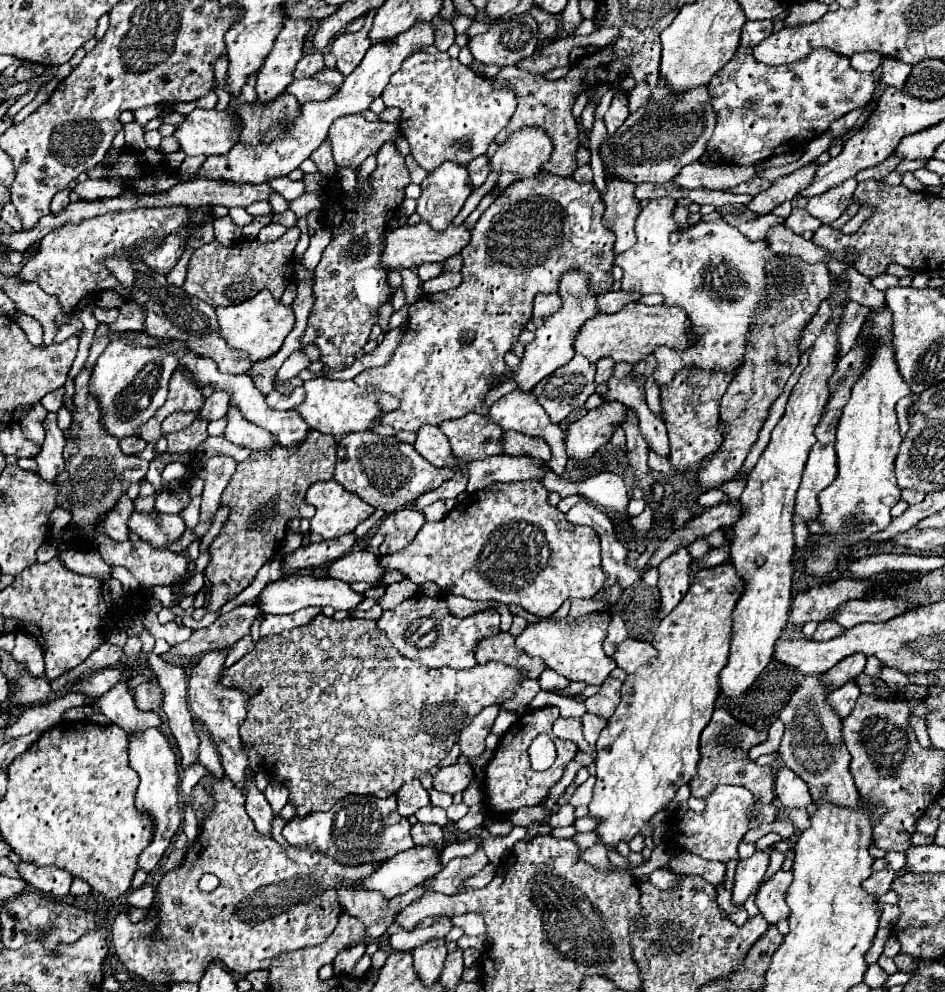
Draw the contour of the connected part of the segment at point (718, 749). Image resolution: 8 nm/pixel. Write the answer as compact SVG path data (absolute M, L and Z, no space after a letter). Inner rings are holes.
M714 709L710 723L704 727L700 735L700 763L698 773L690 781L692 797L708 797L718 785L742 785L750 789L760 803L772 803L774 799L774 773L770 765L758 765L756 761L748 759L748 751L754 745L760 745L768 739L768 731L754 729L742 721L738 721L728 709Z

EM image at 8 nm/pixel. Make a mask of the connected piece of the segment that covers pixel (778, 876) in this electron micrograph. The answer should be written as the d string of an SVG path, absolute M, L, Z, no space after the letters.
M778 869L758 889L756 905L760 907L760 913L768 923L778 923L780 919L786 919L790 915L790 909L786 905L786 893L788 893L790 881L792 881L792 873Z

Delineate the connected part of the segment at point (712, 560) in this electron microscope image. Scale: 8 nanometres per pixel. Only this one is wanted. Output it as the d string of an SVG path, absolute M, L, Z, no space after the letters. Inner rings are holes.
M732 531L728 533L728 543L726 543L724 547L720 547L720 549L712 549L712 551L710 551L704 559L700 559L700 561L692 561L692 565L690 565L690 577L694 579L694 573L724 563L724 561L728 559L728 551L730 551L728 545L730 545L730 541L732 541Z

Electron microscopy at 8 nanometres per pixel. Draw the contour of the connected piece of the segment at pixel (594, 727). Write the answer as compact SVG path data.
M586 713L586 715L582 717L582 727L584 727L584 739L586 739L590 745L596 745L600 731L606 727L606 719L602 719L602 717L598 717L598 715Z

